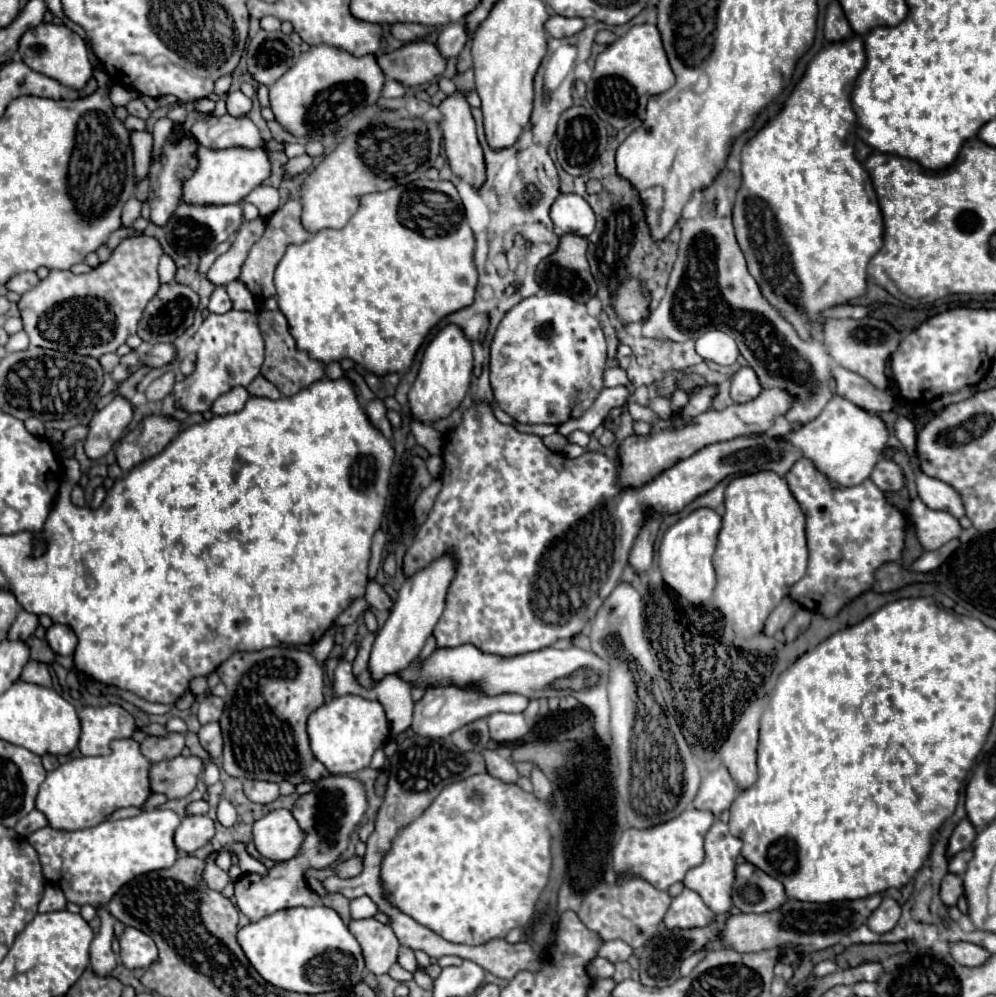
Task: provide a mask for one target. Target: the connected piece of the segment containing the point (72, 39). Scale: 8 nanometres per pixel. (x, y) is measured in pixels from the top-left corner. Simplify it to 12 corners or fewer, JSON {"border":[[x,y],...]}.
{"border":[[40,24],[20,40],[32,70],[82,90],[92,78],[84,40]]}

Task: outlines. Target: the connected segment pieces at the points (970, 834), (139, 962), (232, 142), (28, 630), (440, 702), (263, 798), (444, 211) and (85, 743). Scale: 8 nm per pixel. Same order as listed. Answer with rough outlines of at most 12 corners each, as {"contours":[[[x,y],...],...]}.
{"contours":[[[964,818],[952,832],[948,856],[968,850],[978,830]],[[128,926],[120,936],[126,968],[148,968],[158,948],[148,934]],[[230,114],[194,124],[198,142],[212,150],[258,148],[258,128]],[[20,610],[8,632],[10,640],[28,640],[38,616]],[[426,690],[414,706],[418,736],[446,738],[494,712],[524,712],[520,694]],[[244,782],[252,802],[274,802],[280,792],[274,782]],[[454,184],[362,196],[274,272],[298,350],[378,376],[474,302]],[[116,704],[84,706],[80,752],[108,754],[134,718]]]}

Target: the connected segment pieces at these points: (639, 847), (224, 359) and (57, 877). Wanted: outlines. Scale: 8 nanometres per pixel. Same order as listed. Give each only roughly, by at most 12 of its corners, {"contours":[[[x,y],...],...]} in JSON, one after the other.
{"contours":[[[710,810],[626,830],[614,868],[668,890],[704,860]],[[210,314],[196,370],[172,388],[190,414],[260,374],[256,314]],[[172,810],[28,836],[44,878],[106,904],[178,858]]]}

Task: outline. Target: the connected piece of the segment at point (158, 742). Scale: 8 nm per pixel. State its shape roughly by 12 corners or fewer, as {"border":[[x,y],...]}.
{"border":[[176,732],[146,736],[140,750],[150,762],[184,752],[184,736]]}

